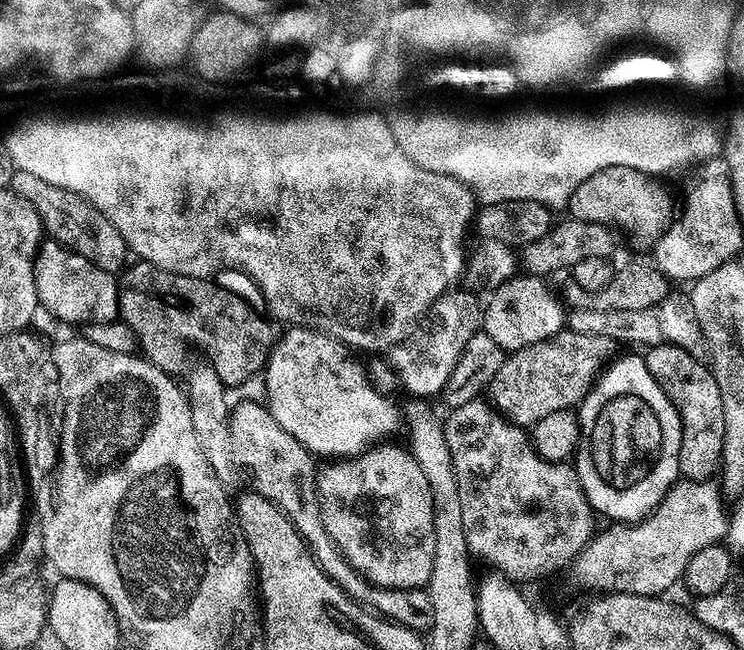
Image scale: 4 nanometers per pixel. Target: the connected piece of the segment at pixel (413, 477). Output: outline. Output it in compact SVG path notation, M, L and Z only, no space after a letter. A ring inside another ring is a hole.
M378 446L373 450L365 452L363 455L357 458L350 458L341 462L334 462L330 468L319 469L317 478L316 478L316 497L320 499L320 513L322 514L322 526L326 526L326 534L330 534L330 538L338 546L338 550L344 555L348 560L348 564L354 570L358 570L362 575L365 576L371 584L376 585L379 588L418 588L423 589L427 585L428 579L431 576L431 570L434 568L434 502L432 501L431 488L430 484L426 480L426 476L422 474L422 469L418 462L413 459L411 453L404 449L404 452L400 448L384 448L388 446Z

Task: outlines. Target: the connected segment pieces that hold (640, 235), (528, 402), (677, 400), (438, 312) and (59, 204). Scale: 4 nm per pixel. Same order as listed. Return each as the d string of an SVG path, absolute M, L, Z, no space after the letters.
M622 167L603 168L594 174L590 174L590 178L586 178L576 187L574 194L570 194L566 205L567 215L573 220L589 220L595 224L615 226L620 230L625 228L632 235L634 247L655 249L658 238L668 229L668 225L674 219L674 208L672 212L671 200L667 198L654 180L657 179L654 179L647 172Z
M565 330L549 340L534 342L534 346L505 355L502 370L494 374L490 385L491 403L504 420L517 426L537 424L546 414L554 414L554 410L575 409L592 386L600 359L611 348L614 348L613 341L601 336Z
M659 344L653 348L648 348L647 351L643 353L644 361L646 366L650 370L650 374L658 382L658 386L661 391L666 394L666 398L670 398L671 407L676 409L678 412L678 418L680 419L680 429L682 430L682 446L678 450L678 466L680 467L680 475L686 480L712 480L714 472L721 467L722 457L724 455L724 431L726 430L726 422L724 421L724 415L722 414L722 394L718 390L718 382L716 377L713 376L711 369L704 363L704 365L699 364L701 361L697 357L691 356L686 350L682 350L678 346L673 344Z
M458 289L446 292L435 302L432 309L432 320L434 318L435 322L428 338L420 344L400 346L391 351L392 364L403 386L414 396L424 398L434 394L439 395L450 374L453 373L458 358L469 344L470 338L483 327L481 299L469 289Z
M25 172L11 173L10 188L13 192L20 188L16 195L30 202L30 206L34 206L34 210L40 215L43 231L51 239L58 241L62 247L70 249L74 254L82 254L82 258L98 266L98 270L116 274L125 267L129 259L127 256L130 256L128 243L89 201L83 200L70 190L50 186L48 182L42 182L40 178L34 178L32 174Z

